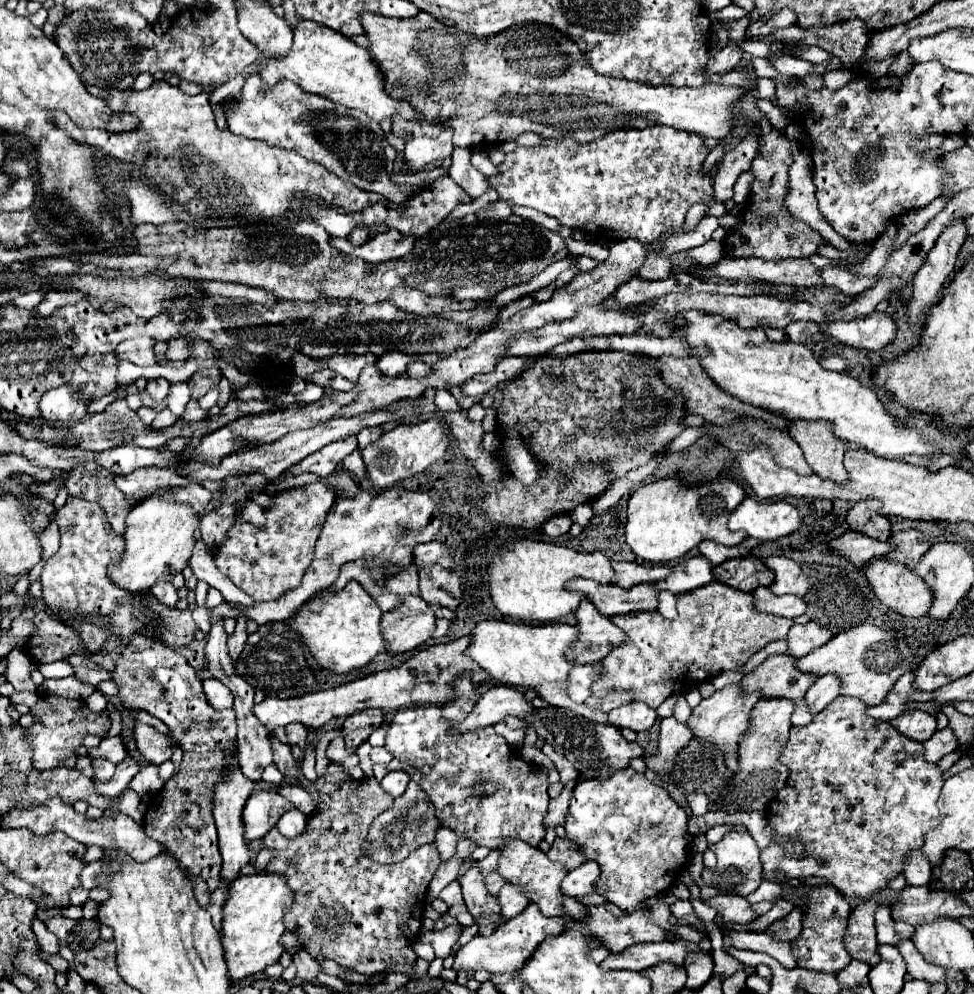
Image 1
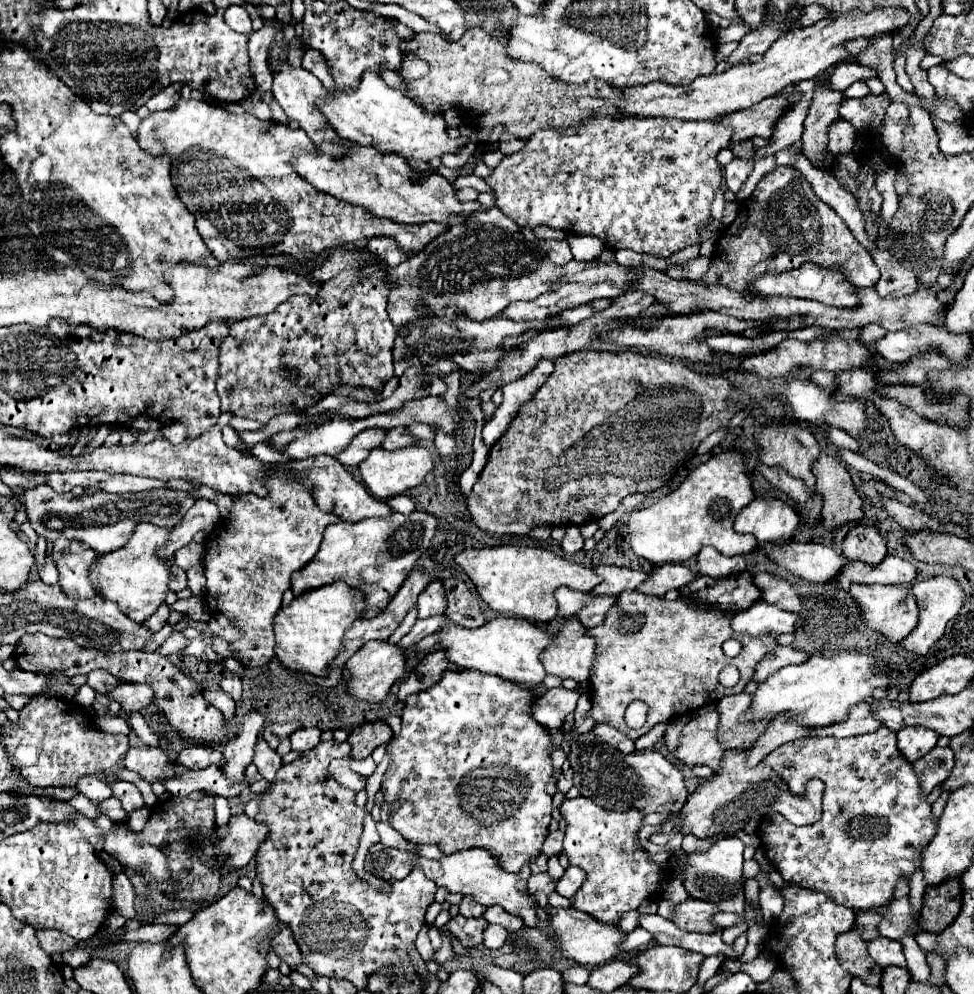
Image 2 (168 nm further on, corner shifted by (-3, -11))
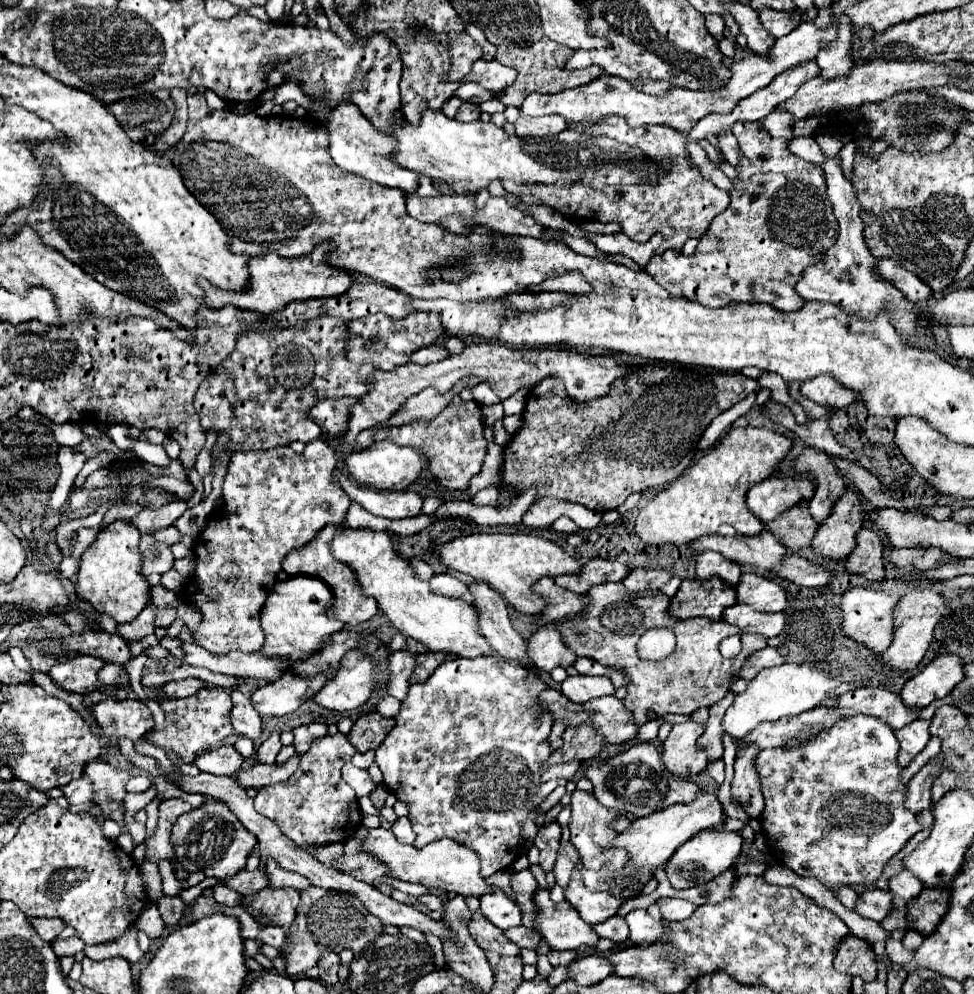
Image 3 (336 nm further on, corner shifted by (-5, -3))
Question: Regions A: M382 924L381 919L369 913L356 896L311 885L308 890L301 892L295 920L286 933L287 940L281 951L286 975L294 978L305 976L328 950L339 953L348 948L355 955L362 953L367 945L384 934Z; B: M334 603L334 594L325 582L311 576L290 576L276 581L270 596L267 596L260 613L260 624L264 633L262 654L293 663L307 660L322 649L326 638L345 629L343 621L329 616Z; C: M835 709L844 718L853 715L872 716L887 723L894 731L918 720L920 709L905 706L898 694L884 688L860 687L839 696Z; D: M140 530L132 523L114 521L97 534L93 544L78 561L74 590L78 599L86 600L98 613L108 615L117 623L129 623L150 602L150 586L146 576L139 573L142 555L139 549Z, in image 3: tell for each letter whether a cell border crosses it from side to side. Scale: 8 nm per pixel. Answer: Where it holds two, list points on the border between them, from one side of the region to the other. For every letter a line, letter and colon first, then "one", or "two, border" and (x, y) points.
A: one
B: one
C: one
D: one

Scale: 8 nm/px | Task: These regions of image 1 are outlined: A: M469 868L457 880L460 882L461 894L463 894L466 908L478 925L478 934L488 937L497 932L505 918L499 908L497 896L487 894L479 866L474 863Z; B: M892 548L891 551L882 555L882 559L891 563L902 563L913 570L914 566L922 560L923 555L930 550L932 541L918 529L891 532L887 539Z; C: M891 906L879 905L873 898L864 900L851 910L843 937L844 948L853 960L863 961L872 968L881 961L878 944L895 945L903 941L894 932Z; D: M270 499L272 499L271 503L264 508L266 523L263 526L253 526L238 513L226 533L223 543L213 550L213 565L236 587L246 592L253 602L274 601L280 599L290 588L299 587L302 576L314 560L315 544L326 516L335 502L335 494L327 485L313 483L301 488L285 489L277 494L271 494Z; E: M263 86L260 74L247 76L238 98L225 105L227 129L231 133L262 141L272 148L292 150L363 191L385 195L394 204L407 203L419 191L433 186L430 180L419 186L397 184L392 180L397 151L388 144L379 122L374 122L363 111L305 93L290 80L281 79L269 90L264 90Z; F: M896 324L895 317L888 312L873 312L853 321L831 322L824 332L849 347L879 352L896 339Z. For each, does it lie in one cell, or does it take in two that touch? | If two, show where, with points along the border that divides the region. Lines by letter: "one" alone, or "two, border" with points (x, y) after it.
A: one
B: one
C: two, border (880, 905), (874, 913), (875, 937), (878, 943)
D: one
E: one
F: one

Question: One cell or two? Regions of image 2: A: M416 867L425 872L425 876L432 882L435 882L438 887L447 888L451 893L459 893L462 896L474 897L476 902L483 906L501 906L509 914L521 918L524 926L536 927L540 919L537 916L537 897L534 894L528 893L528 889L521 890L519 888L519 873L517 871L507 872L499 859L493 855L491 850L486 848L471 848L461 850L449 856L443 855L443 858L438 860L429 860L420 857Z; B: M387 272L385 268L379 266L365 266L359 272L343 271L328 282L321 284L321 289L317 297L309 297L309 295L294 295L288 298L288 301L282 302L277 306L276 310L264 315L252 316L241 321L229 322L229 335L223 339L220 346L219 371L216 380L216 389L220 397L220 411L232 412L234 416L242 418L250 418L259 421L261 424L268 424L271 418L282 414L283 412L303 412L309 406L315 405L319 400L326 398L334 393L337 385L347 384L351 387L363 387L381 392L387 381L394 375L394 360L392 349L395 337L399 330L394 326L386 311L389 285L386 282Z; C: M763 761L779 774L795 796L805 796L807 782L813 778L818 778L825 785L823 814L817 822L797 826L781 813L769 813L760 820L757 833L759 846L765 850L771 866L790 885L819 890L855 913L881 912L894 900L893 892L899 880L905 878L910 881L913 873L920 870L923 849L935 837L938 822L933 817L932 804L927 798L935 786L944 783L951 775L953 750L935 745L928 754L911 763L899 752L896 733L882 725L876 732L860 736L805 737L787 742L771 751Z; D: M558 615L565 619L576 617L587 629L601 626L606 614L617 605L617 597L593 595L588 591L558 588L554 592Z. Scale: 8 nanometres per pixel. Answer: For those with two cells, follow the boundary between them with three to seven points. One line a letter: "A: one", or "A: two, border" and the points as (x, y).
A: one
B: one
C: two, border (913, 763), (920, 789), (927, 795)
D: one

